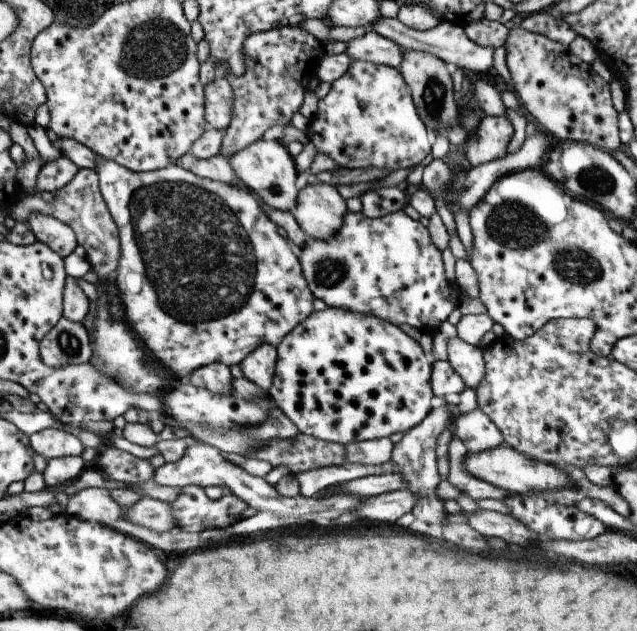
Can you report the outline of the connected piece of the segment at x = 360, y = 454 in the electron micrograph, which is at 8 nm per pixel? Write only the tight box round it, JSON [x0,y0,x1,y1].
[345,437,393,465]

